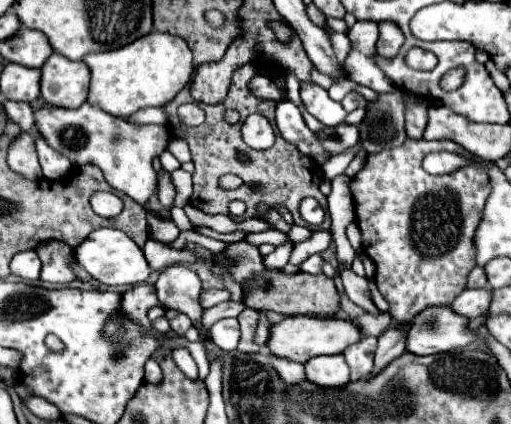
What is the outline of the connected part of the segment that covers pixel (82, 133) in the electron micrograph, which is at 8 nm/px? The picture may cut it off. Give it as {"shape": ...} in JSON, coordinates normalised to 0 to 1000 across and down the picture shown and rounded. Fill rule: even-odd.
{"shape":[[[164,241],[149,259],[106,255],[106,250],[67,259],[67,297],[78,311],[78,321],[94,335],[94,344],[102,344],[121,368],[133,368],[133,377],[145,392],[164,392],[164,387],[192,392],[219,443],[250,458],[270,481],[282,486],[301,458],[305,406],[297,396],[297,377],[313,368],[317,354],[325,354],[329,340],[325,297],[309,292],[274,297],[247,278],[215,274],[204,259],[176,250],[172,241]],[[129,307],[145,311],[137,335],[121,330],[121,316]]]}

